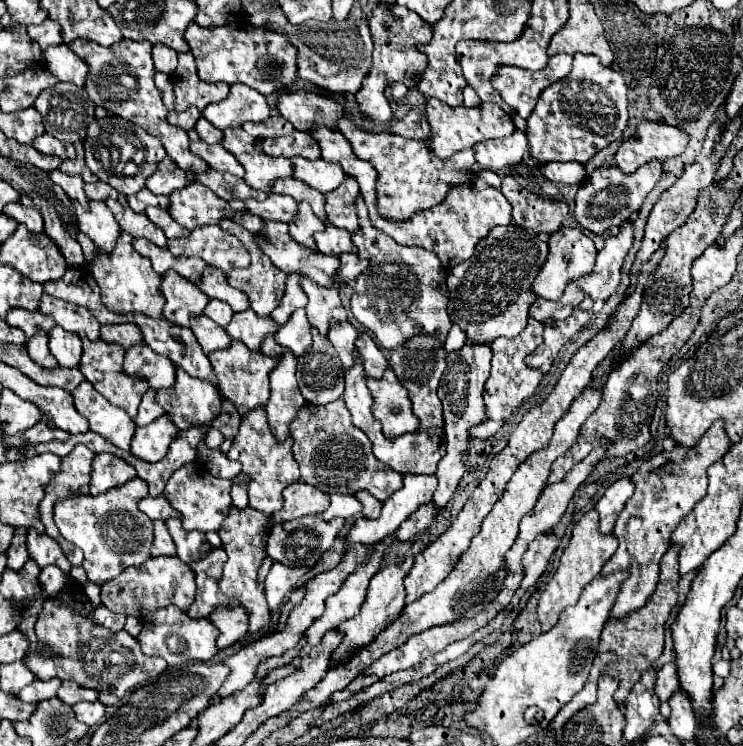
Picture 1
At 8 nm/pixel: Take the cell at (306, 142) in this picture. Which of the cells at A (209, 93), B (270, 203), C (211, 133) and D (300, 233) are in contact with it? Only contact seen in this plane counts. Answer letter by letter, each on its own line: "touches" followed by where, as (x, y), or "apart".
A: apart
B: apart
C: apart
D: apart

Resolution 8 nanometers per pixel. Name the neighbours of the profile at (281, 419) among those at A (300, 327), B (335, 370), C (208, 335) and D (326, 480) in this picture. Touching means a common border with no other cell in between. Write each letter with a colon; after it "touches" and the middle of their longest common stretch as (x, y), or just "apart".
A: touches (284, 346)
B: touches (298, 383)
C: apart
D: touches (293, 418)

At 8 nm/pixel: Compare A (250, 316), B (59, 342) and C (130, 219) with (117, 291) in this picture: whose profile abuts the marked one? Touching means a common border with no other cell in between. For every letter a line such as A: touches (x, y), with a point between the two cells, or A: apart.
A: apart
B: apart
C: touches (128, 233)

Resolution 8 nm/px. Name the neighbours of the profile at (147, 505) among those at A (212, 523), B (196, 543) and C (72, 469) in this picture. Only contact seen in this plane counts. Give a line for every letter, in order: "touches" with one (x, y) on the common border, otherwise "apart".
A: touches (171, 505)
B: touches (173, 517)
C: apart

